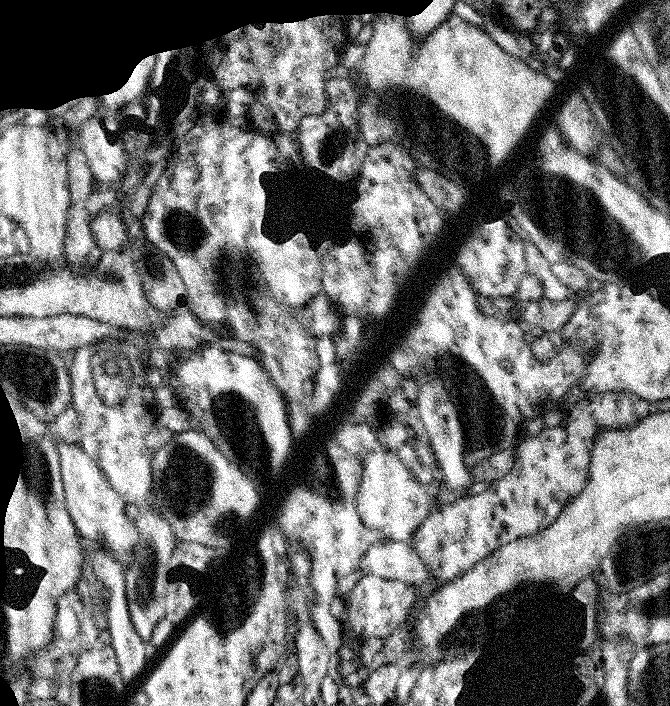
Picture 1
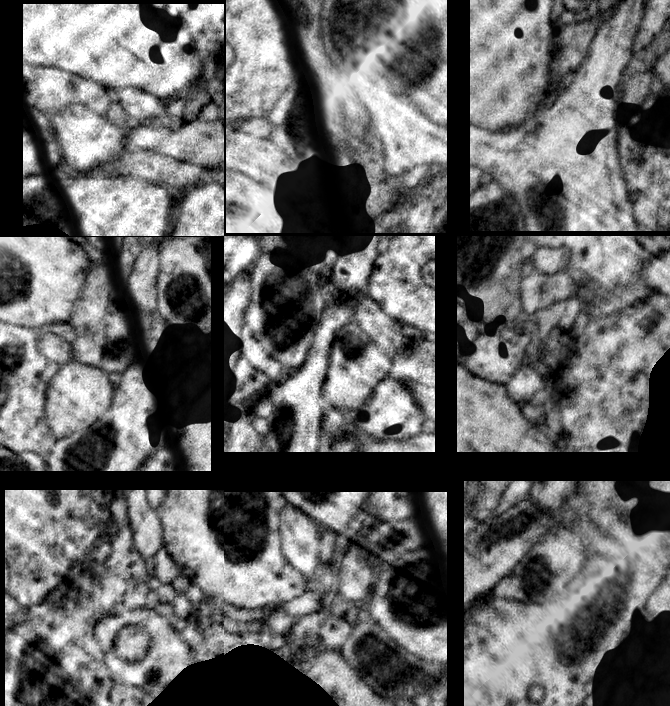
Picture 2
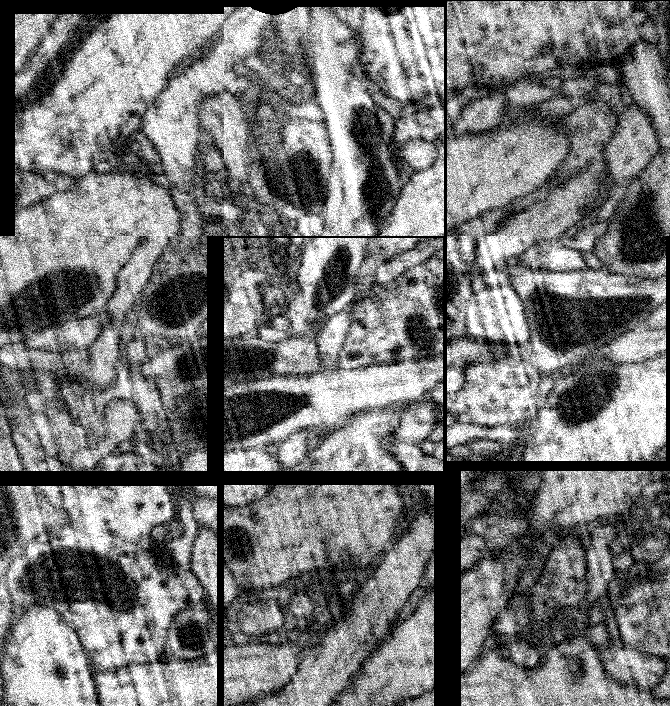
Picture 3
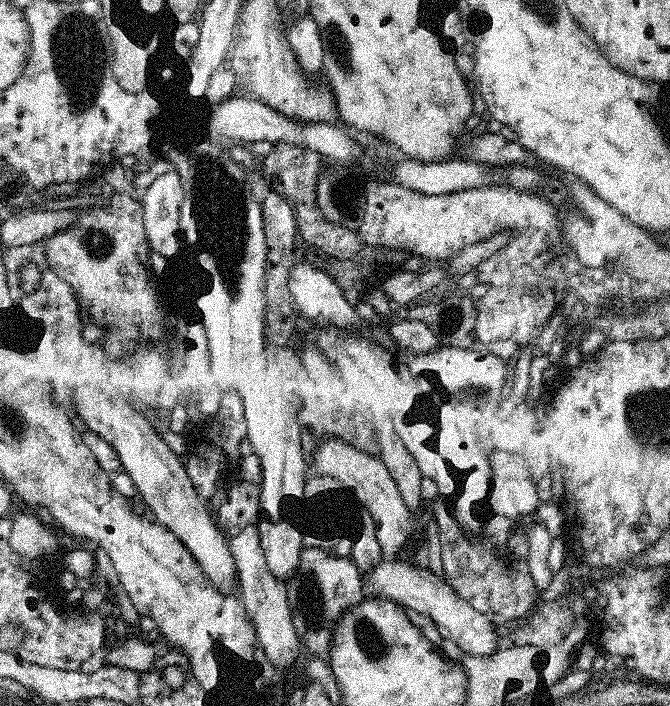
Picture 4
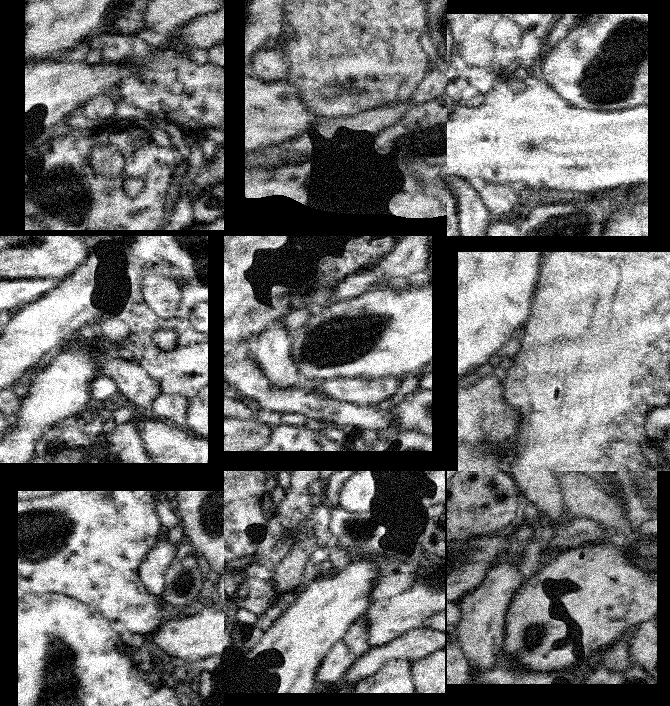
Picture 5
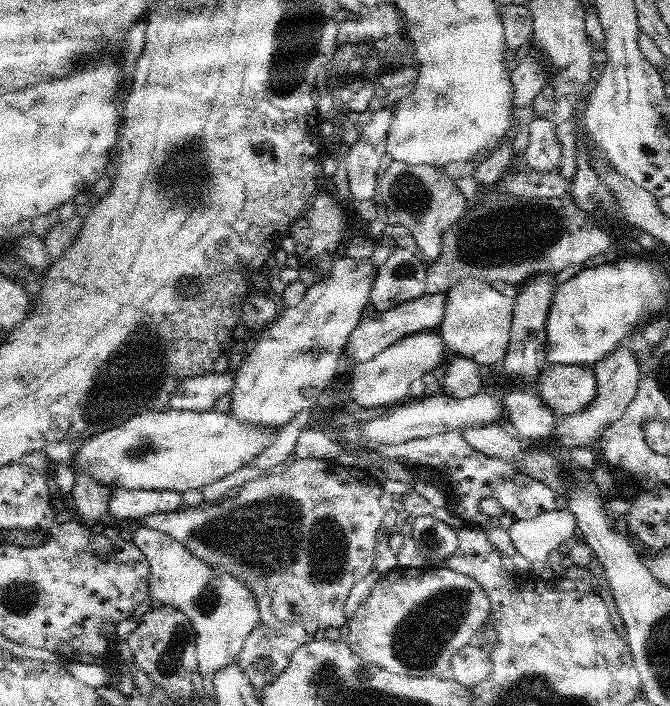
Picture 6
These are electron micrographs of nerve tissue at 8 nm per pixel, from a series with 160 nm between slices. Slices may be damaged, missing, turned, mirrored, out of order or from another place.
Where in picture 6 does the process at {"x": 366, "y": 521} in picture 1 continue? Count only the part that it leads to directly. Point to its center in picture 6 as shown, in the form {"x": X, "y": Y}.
{"x": 478, "y": 320}

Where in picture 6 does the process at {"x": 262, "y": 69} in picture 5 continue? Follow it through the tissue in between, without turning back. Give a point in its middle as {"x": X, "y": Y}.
{"x": 472, "y": 665}

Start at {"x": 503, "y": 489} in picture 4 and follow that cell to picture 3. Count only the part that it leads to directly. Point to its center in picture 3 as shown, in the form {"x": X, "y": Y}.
{"x": 487, "y": 113}

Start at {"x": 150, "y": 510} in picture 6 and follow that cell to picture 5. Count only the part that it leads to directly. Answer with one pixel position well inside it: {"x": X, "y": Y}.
{"x": 364, "y": 392}

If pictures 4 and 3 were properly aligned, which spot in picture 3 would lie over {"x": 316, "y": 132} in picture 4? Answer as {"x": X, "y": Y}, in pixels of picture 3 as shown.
{"x": 114, "y": 323}

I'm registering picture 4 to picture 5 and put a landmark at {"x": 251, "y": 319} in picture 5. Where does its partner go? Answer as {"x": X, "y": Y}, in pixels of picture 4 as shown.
{"x": 247, "y": 94}

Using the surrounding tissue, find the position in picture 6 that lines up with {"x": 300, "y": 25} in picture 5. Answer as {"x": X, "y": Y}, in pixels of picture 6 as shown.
{"x": 509, "y": 635}

